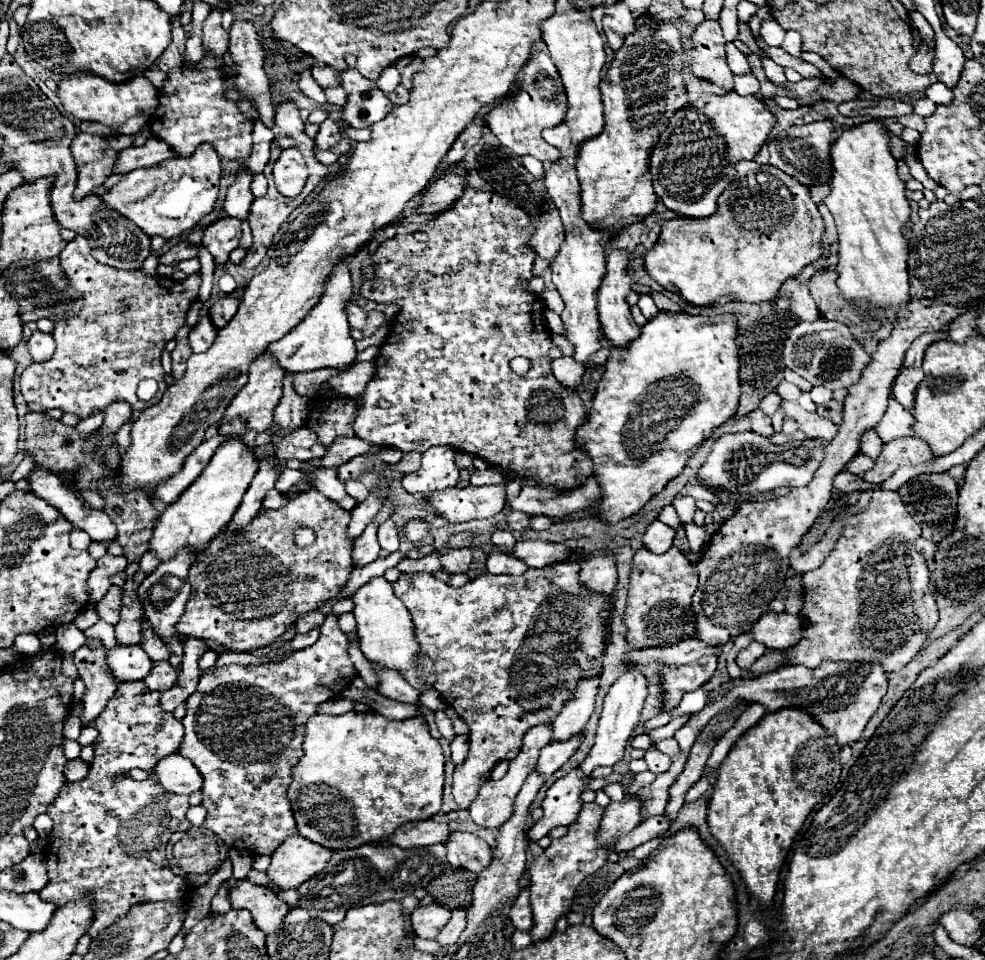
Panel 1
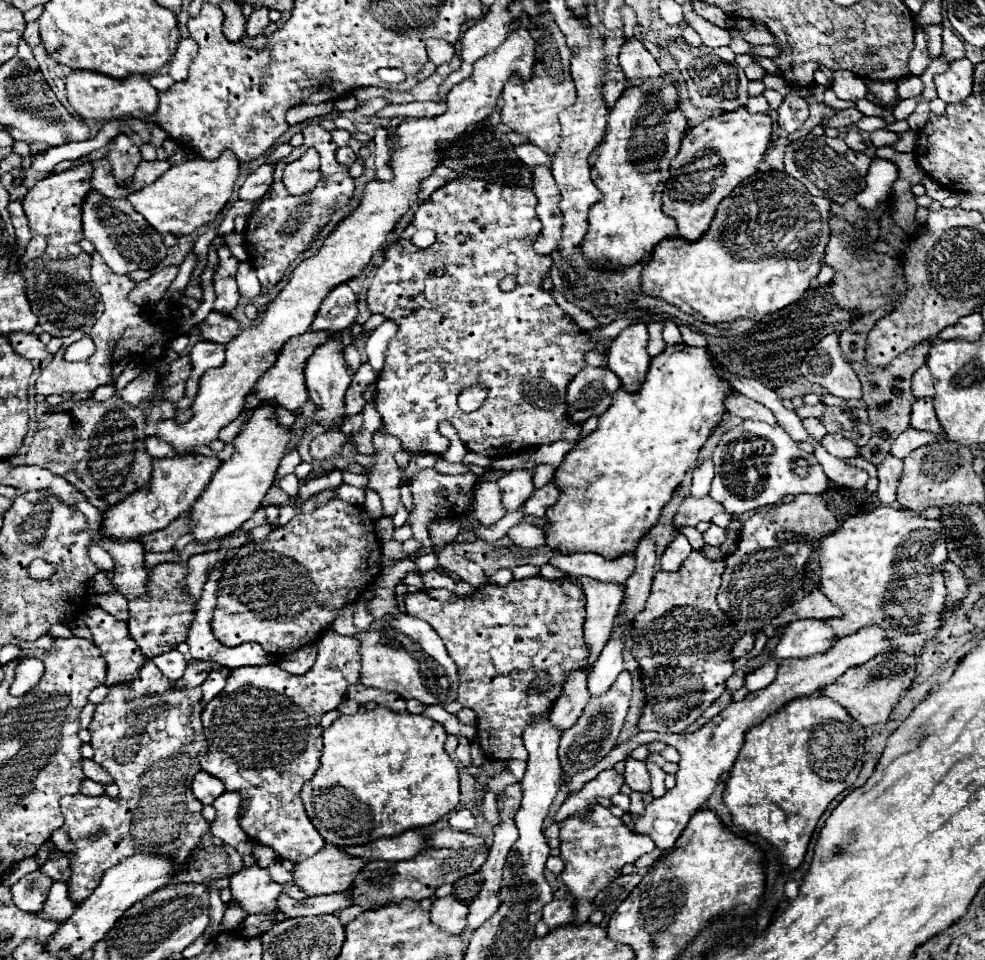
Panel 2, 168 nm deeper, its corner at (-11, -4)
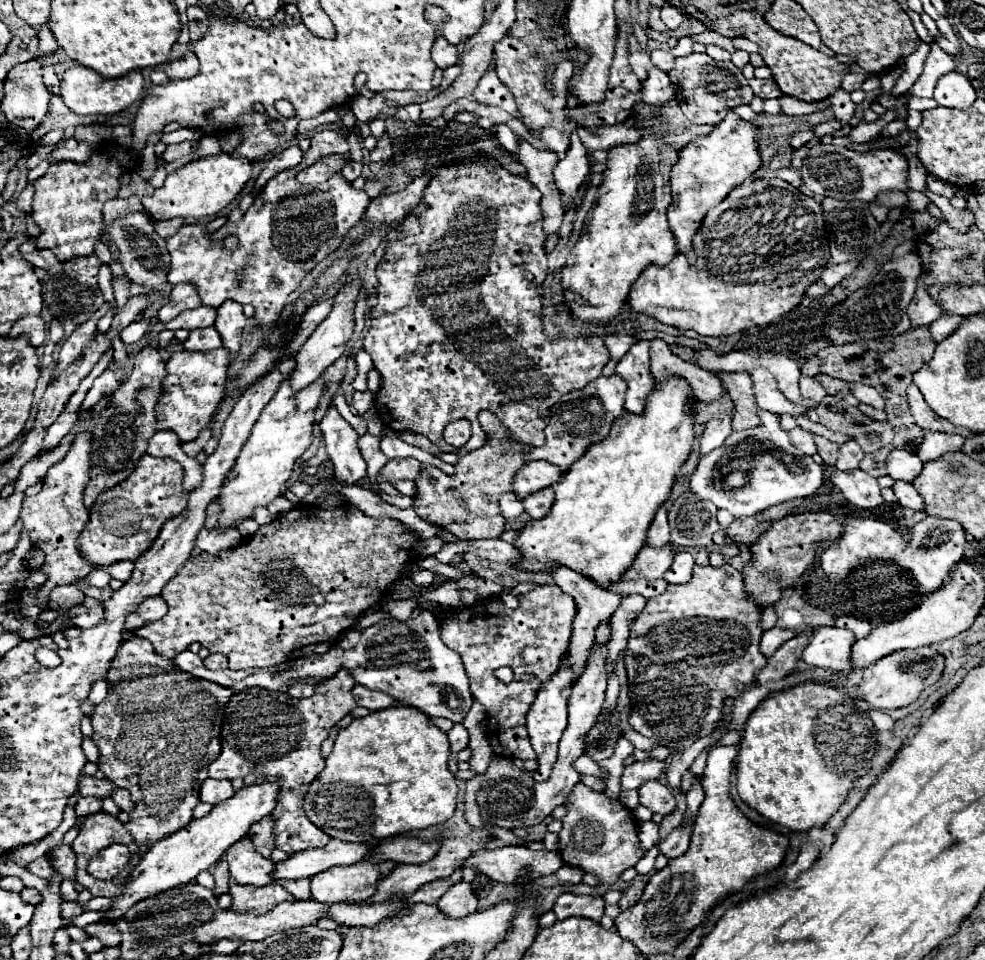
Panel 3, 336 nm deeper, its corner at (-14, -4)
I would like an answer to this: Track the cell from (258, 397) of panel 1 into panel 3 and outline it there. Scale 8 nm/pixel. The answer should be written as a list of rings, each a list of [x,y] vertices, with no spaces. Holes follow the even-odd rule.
[[[354,278],[352,282],[344,284],[340,288],[340,292],[334,296],[334,306],[330,310],[330,314],[326,316],[326,320],[322,320],[322,324],[318,324],[318,328],[312,332],[312,336],[306,340],[306,344],[294,354],[296,358],[296,368],[290,374],[290,382],[294,386],[294,390],[302,390],[306,386],[310,386],[314,380],[320,378],[320,374],[342,356],[346,342],[350,340],[352,332],[354,332],[354,306],[356,306],[356,298],[358,292],[362,288],[362,280]]]

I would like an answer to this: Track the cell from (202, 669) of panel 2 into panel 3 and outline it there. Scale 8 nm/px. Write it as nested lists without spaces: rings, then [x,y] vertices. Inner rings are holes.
[[[210,654],[204,662],[206,662],[206,668],[210,668],[210,670],[228,668],[228,658],[224,654]]]

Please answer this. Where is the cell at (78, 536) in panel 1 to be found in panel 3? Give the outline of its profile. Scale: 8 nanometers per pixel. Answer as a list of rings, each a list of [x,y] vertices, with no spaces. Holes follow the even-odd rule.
[[[122,562],[122,564],[114,564],[116,568],[108,568],[106,572],[112,576],[112,578],[118,578],[122,582],[128,582],[132,572],[134,572],[134,564],[132,562]]]

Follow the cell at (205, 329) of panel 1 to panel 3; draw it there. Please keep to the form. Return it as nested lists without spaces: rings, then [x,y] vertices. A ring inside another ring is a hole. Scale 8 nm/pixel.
[[[224,348],[214,352],[180,350],[168,358],[166,372],[166,378],[162,380],[162,398],[156,404],[156,430],[172,430],[182,444],[196,440],[204,428],[210,428],[220,410],[220,402],[224,400],[228,352]]]

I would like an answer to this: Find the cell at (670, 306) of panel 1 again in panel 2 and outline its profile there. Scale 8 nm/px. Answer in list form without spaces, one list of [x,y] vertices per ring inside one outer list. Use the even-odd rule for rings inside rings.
[[[679,326],[679,332],[681,332],[681,336],[683,336],[683,342],[685,344],[689,344],[689,346],[705,346],[707,344],[707,340],[705,340],[705,336],[703,334],[699,334],[699,332],[695,332],[693,328],[689,328],[689,326]]]

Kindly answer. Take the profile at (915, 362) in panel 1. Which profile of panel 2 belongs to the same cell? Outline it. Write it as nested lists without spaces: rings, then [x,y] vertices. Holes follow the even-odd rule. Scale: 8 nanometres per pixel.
[[[923,364],[921,368],[915,370],[915,374],[913,374],[913,386],[911,388],[913,388],[915,398],[919,398],[919,396],[935,396],[935,388],[933,388],[927,364]]]

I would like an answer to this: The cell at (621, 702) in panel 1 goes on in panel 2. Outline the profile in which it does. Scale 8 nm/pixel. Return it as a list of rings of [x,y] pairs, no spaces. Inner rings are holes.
[[[627,756],[625,758],[625,782],[629,784],[631,790],[649,792],[651,790],[651,782],[649,782],[649,772],[647,772],[645,762]]]

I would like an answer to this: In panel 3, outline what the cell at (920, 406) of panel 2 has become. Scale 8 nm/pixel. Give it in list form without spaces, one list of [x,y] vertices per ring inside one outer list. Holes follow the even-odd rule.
[[[928,432],[924,442],[918,446],[918,458],[922,464],[938,460],[946,452],[960,452],[962,450],[962,436],[946,436],[942,432]]]

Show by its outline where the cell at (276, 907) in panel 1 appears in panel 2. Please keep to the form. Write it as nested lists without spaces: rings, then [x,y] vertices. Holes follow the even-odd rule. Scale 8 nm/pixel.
[[[257,864],[243,866],[239,872],[231,876],[231,892],[233,898],[243,906],[247,914],[259,914],[267,920],[275,920],[279,914],[277,900],[281,894],[281,886],[263,872]]]

